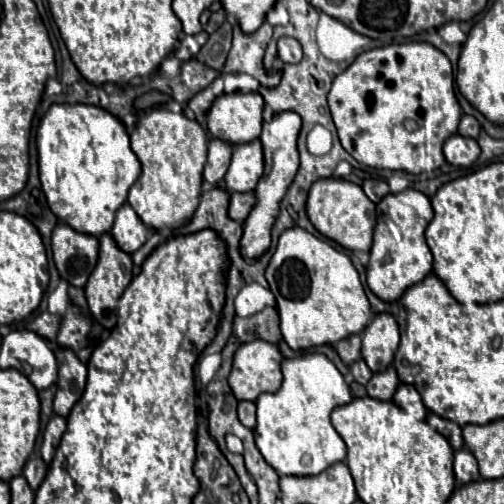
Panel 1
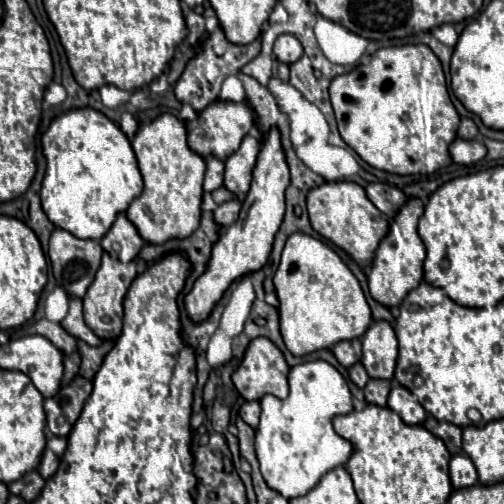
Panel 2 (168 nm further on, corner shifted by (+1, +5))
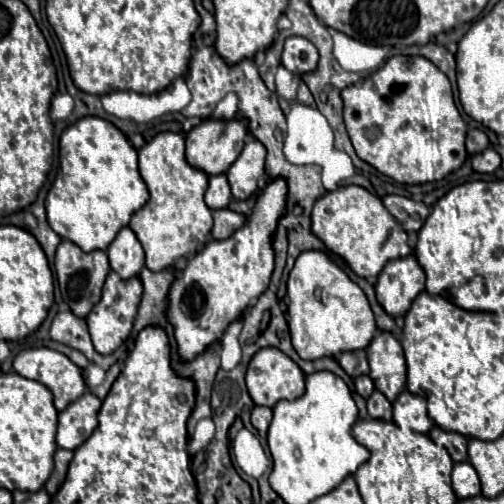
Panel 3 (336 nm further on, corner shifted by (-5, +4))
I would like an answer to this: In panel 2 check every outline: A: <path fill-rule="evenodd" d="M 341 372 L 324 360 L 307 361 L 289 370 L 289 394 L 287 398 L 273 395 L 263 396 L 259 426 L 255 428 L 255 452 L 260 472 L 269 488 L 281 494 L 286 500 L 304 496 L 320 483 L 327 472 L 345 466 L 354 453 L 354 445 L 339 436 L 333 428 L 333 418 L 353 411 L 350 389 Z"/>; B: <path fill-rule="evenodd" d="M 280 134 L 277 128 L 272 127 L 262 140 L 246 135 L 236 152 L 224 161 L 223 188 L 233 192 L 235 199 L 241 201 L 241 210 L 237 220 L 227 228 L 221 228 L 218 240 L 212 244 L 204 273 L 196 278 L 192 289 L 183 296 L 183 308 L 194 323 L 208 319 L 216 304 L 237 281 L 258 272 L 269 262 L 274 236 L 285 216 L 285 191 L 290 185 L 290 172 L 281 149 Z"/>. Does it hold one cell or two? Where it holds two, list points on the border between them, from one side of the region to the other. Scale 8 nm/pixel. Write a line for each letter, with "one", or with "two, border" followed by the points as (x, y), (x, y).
A: one
B: two, border (262, 140), (253, 165), (249, 188), (242, 201)

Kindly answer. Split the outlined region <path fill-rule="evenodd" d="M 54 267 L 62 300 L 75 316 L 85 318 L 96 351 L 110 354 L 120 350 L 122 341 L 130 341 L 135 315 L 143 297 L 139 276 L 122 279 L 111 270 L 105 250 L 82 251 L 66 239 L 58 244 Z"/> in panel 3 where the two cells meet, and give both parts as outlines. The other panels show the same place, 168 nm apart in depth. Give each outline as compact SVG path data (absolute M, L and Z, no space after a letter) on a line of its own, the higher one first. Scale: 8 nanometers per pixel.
M64 239L61 244L58 244L55 257L55 274L62 292L63 302L68 304L69 310L75 313L75 316L86 318L95 303L100 300L102 286L104 286L108 272L111 270L108 254L105 250L100 249L89 252L82 251L78 245Z
M114 270L108 272L104 286L102 286L100 300L95 303L85 318L96 351L101 354L110 354L122 349L120 345L124 339L130 341L135 315L142 297L143 286L139 276L122 279Z

